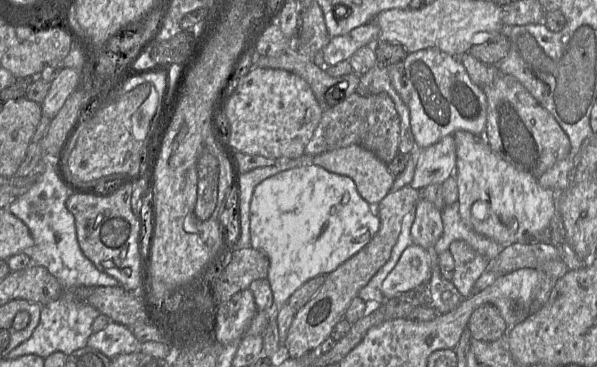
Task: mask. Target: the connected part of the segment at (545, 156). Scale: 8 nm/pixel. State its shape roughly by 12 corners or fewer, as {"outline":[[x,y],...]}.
{"outline":[[519,81],[482,90],[483,136],[538,179],[569,156],[568,136]]}

